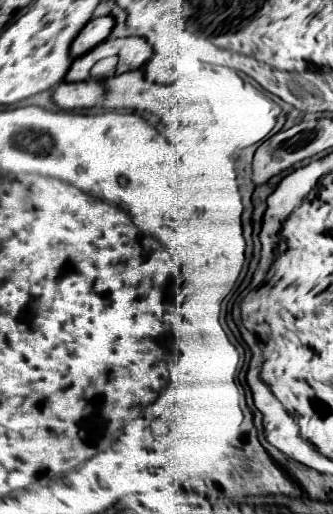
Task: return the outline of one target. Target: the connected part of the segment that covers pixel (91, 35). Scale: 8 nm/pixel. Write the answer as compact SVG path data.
M101 16L101 18L91 18L85 28L75 36L71 42L71 58L79 58L87 54L91 48L95 48L99 42L107 40L113 28L113 18L111 16Z

